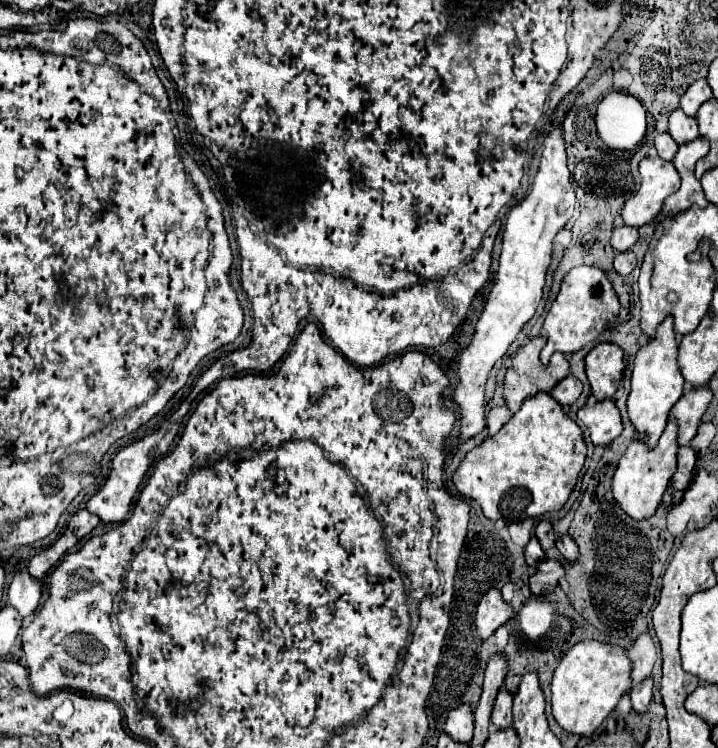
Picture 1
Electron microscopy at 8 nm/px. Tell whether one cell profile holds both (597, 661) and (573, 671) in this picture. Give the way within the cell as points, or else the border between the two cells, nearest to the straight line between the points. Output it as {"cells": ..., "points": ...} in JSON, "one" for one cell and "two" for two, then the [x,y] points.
{"cells":"one","points":[[586,670]]}

